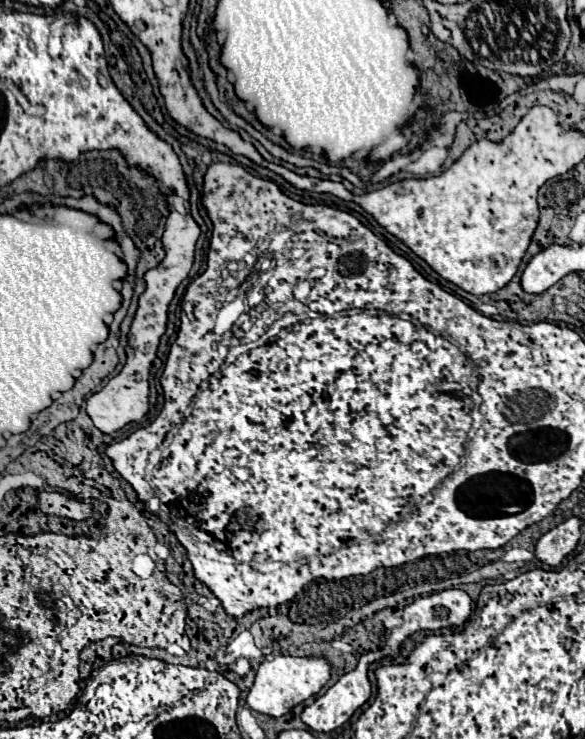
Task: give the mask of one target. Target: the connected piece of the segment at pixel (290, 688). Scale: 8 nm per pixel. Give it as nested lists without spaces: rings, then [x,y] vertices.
[[[275,657],[273,661],[265,661],[259,665],[255,683],[247,695],[247,705],[263,715],[269,717],[283,717],[295,705],[307,701],[309,697],[317,695],[321,687],[329,681],[329,663],[325,659],[299,659],[299,657]]]

